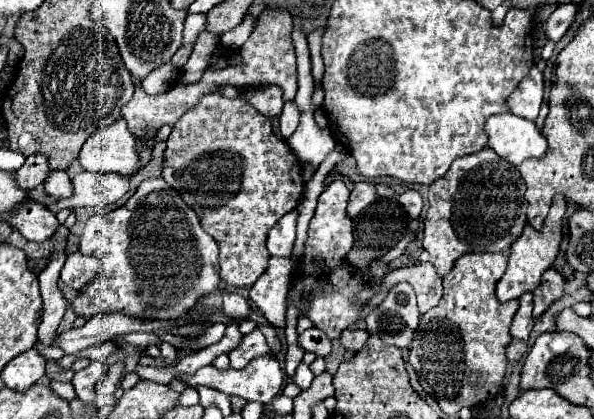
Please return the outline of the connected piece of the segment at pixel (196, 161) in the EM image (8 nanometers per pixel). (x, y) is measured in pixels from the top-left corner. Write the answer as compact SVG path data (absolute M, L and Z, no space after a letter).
M221 93L201 97L201 101L177 121L167 139L163 179L181 193L189 207L195 209L203 229L217 241L221 281L233 287L251 287L265 273L271 257L265 247L267 233L287 211L299 205L305 191L301 161L287 141L273 133L271 121L247 101L227 99Z

